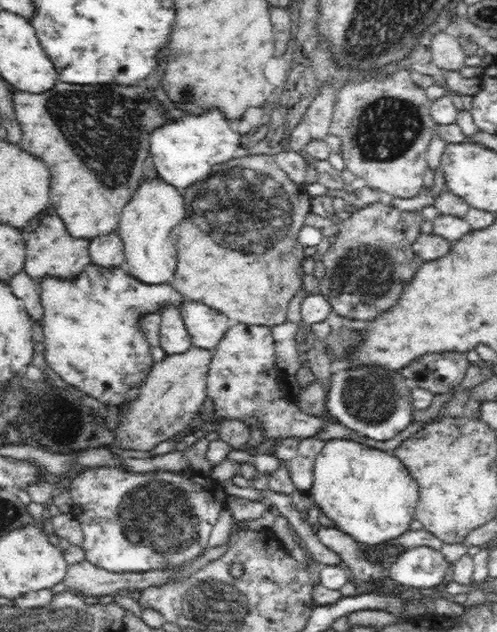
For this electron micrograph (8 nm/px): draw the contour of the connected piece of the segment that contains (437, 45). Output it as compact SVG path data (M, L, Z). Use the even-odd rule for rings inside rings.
M436 33L432 38L431 59L434 64L442 71L454 70L460 71L464 67L466 54L462 49L462 41L460 38L447 33Z

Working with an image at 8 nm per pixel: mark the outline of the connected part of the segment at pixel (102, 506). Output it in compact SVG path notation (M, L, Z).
M110 466L85 468L78 475L75 474L68 487L68 493L72 497L74 504L80 508L80 514L76 516L76 520L81 524L81 529L83 530L84 540L81 547L84 549L85 559L98 568L115 573L143 573L149 570L157 571L171 569L172 567L180 568L186 562L189 564L192 560L200 556L200 552L207 547L212 529L218 522L220 511L226 506L227 502L227 494L221 484L208 476L195 475L190 472L162 472L162 470L140 474Z

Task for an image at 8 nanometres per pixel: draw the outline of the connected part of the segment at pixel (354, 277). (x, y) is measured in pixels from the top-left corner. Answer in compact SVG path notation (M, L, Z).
M380 202L360 208L356 213L344 215L343 224L335 231L334 244L331 244L322 258L326 269L319 289L320 294L331 304L331 310L340 316L351 319L368 318L371 321L396 303L401 291L412 282L414 273L423 263L411 246L421 236L421 225L424 222L420 211L402 212L391 204L384 205Z

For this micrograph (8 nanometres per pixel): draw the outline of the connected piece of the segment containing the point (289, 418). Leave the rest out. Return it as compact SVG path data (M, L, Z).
M232 323L228 332L214 350L214 357L207 378L207 398L212 399L214 412L218 418L238 419L245 423L248 428L260 427L266 438L282 439L296 437L300 439L316 436L327 423L331 421L326 416L310 416L300 410L292 399L289 399L280 391L280 381L276 380L278 372L274 337L270 327L260 325L247 325Z

